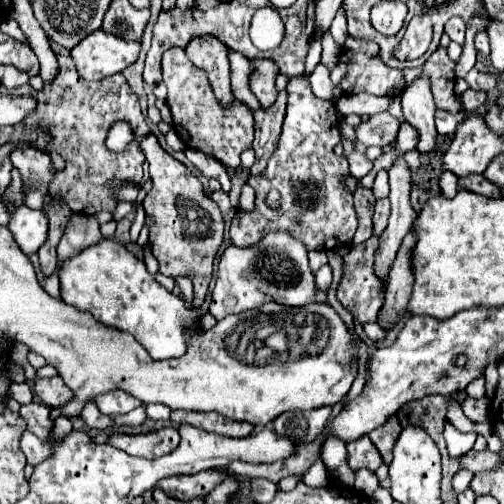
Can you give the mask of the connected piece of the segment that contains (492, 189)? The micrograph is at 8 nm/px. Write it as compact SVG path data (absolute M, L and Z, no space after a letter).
M468 174L458 180L458 186L482 196L500 196L498 186L492 186L492 182L488 182L482 174Z

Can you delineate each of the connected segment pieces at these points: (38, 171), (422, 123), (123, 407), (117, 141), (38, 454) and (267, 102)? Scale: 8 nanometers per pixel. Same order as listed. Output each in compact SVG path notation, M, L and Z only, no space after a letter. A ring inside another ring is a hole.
M24 148L24 150L12 150L10 152L10 162L14 168L20 170L24 184L28 186L28 196L26 204L30 208L42 208L42 196L48 192L48 182L52 178L52 162L50 154L44 154L42 150L34 148ZM34 190L40 194L34 198Z
M420 76L412 86L402 92L402 110L406 120L418 132L416 152L430 154L436 148L438 130L436 130L436 102L432 98L428 78Z
M112 390L112 392L102 394L102 396L96 398L96 406L100 408L100 412L108 414L108 416L126 414L126 412L134 410L140 404L142 402L136 396L132 396L132 394L124 392L124 390Z
M116 120L106 136L106 146L110 152L120 154L128 148L128 144L134 140L134 132L126 120Z
M24 432L22 438L20 438L20 448L24 452L24 456L28 458L30 464L40 464L42 458L46 458L50 454L50 448L44 446L44 442L40 442L32 432Z
M252 58L250 64L254 66L250 74L250 90L256 94L262 108L268 108L274 104L278 96L278 90L274 86L274 80L278 76L278 66L268 58Z

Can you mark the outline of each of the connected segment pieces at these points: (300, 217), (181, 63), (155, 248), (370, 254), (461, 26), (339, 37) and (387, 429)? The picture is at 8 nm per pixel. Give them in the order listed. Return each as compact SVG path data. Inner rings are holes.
M304 74L292 76L286 90L288 108L276 150L262 176L248 178L248 184L256 190L256 210L240 210L240 216L232 220L230 240L240 248L250 248L266 234L286 230L294 238L300 238L308 252L334 250L348 244L358 226L352 194L346 192L340 182L340 176L348 174L348 162L334 154L334 146L340 142L340 118L332 100L314 96ZM268 190L280 192L280 208L270 208L266 204Z
M170 48L162 58L162 76L168 86L166 102L172 110L174 130L184 140L188 148L200 150L216 160L220 160L226 168L236 170L240 166L240 154L252 148L254 140L254 114L240 100L232 100L228 106L220 106L218 98L212 92L210 80L206 72L194 66L184 48Z
M154 134L140 140L140 150L146 156L150 178L154 182L142 202L146 214L154 216L154 224L150 226L152 254L160 262L160 272L164 276L188 276L194 282L194 306L200 306L212 280L214 256L224 240L222 212L216 202L204 194L200 180L184 164L160 148Z
M372 234L366 242L362 244L350 244L348 252L342 256L344 260L344 274L342 274L342 280L338 284L338 290L336 290L336 298L342 302L342 306L360 322L360 324L366 324L366 322L376 322L378 318L378 308L382 306L384 302L384 282L380 276L374 274L374 256L376 256L376 250L378 250L378 244L380 244L380 236Z
M454 16L446 22L446 34L458 42L458 44L464 44L464 32L466 32L466 22L460 18L460 16Z
M338 10L336 18L332 20L332 26L330 26L330 34L334 38L334 42L338 44L338 48L344 46L346 38L348 38L348 30L346 30L346 16L342 10Z
M392 414L382 426L368 432L368 438L374 442L374 446L382 454L384 464L388 464L388 458L392 458L392 442L396 442L398 432L400 432L400 420L396 418L396 414Z

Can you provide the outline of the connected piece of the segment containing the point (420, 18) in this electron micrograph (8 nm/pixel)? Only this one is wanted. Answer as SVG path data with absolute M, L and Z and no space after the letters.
M428 14L416 15L409 22L403 40L396 46L393 55L398 60L412 60L428 50L432 40L432 22Z

